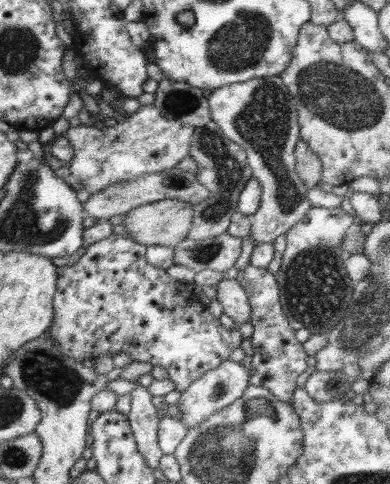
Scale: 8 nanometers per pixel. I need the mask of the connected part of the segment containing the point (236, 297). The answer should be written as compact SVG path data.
M223 278L216 284L216 300L223 306L223 313L236 324L250 322L252 309L245 289L236 279Z

